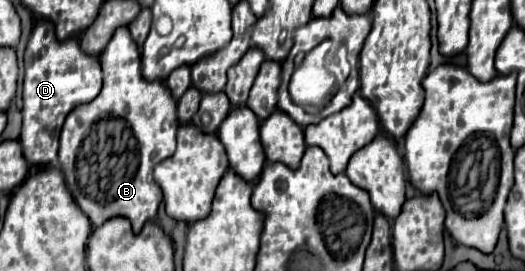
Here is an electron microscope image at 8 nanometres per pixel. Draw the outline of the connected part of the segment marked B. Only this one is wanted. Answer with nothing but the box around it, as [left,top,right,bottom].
[58,28,180,234]

